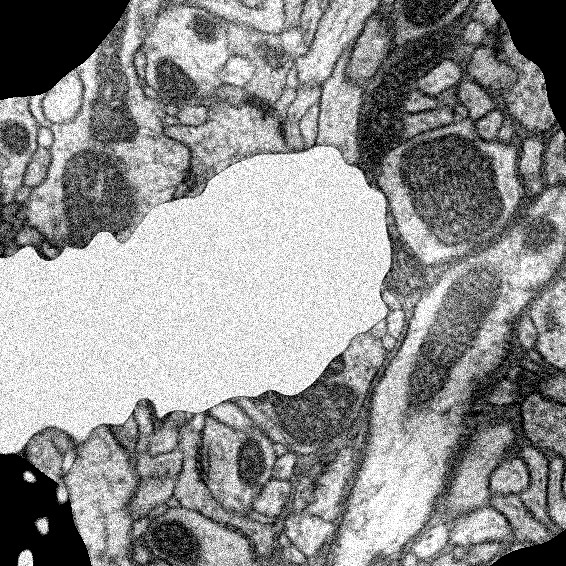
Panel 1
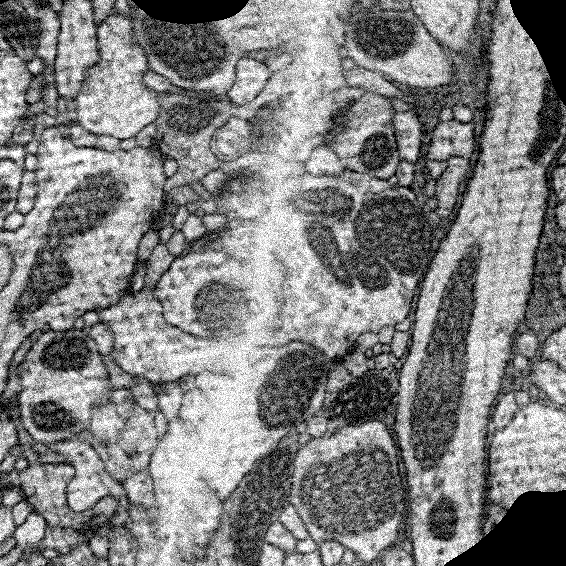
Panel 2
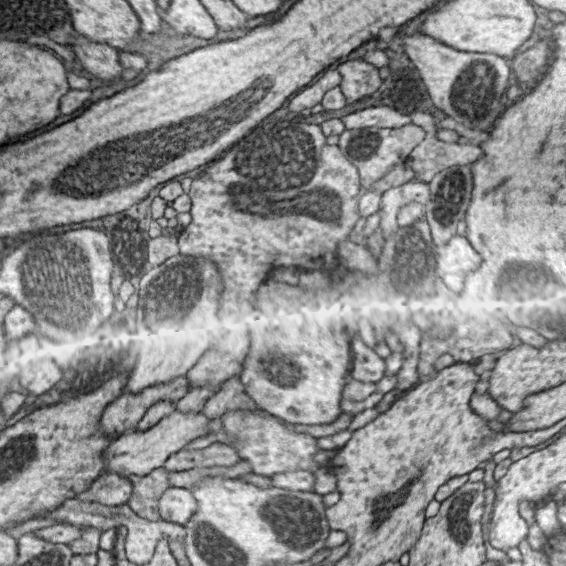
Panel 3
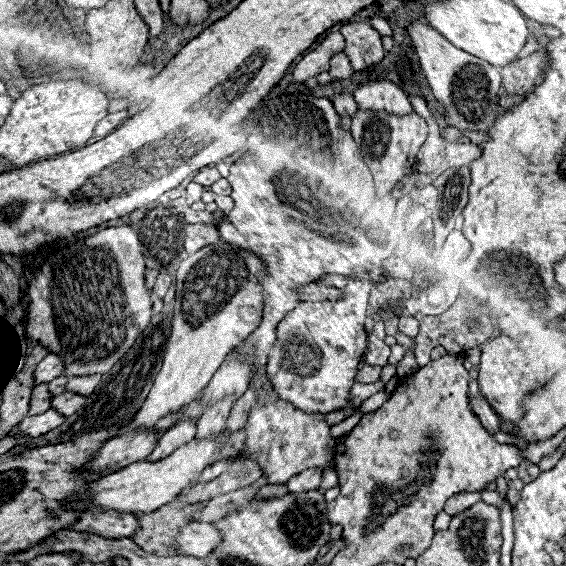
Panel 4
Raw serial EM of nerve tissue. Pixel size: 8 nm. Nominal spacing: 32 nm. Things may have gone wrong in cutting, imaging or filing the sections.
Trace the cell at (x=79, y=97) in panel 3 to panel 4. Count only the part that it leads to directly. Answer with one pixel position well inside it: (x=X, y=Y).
(x=110, y=122)

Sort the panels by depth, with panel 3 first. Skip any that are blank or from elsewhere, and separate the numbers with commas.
3, 4, 2, 1

